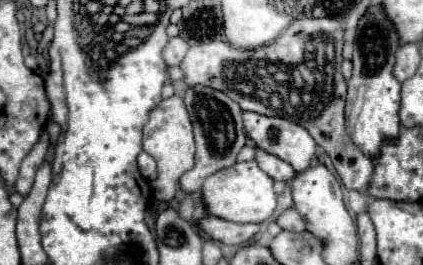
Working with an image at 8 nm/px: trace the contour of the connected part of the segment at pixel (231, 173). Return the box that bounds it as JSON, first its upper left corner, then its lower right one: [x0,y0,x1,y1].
[202,161,276,223]

